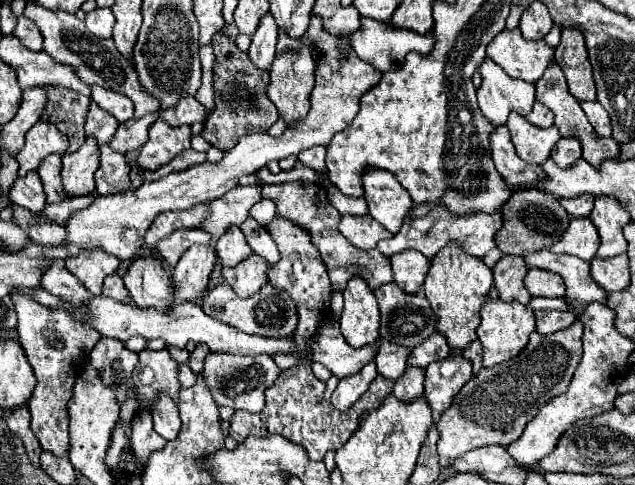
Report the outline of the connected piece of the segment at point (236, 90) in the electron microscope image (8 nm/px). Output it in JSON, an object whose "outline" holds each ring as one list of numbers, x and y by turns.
{"outline":[[223,32,213,36,211,42,215,50,215,66,213,66,213,86,215,86,215,108,207,116,201,136,219,150,229,150,237,144,237,140,249,132,267,132,279,118,275,104,267,98,267,82,269,72,257,68,247,52,241,52,233,38]]}

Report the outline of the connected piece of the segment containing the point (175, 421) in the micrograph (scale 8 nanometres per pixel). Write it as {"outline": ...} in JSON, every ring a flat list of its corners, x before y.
{"outline":[[159,392,155,400,155,408,151,408,151,414,153,414,155,432,161,434,165,440,173,440,179,434,179,428,181,428,179,410,177,410,177,404,167,394]]}

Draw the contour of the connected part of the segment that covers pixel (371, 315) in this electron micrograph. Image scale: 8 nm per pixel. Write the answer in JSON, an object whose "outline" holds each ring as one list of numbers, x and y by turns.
{"outline":[[353,276,343,292,345,308,341,314,341,334,353,348,379,340,379,306,373,290,361,276]]}

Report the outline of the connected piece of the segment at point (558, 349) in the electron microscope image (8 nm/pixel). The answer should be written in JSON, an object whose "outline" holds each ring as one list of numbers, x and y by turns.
{"outline":[[579,320,557,334,541,336,539,332,533,332,529,344,515,358,491,368,483,366,479,374,471,378,453,398,453,406,445,410,435,422,439,432,439,464,447,468,453,460,475,448,507,448,513,444,523,434,529,420,537,416,539,408,567,390,583,356,581,334,583,326]]}

